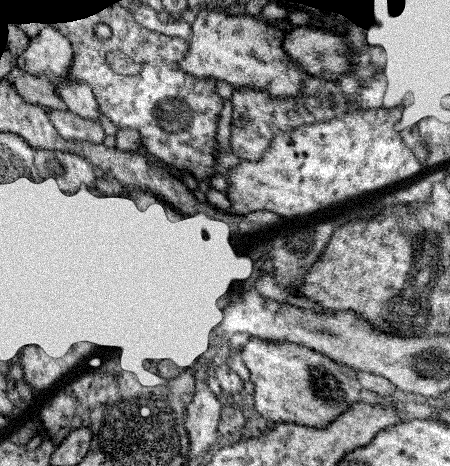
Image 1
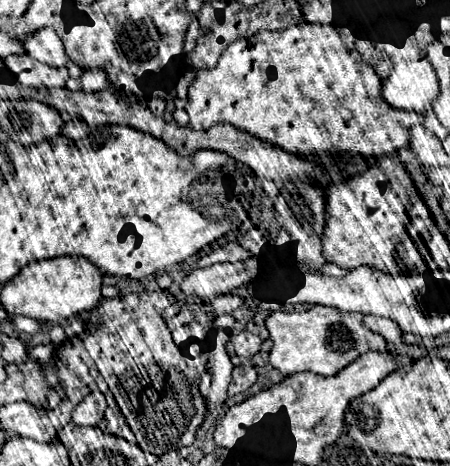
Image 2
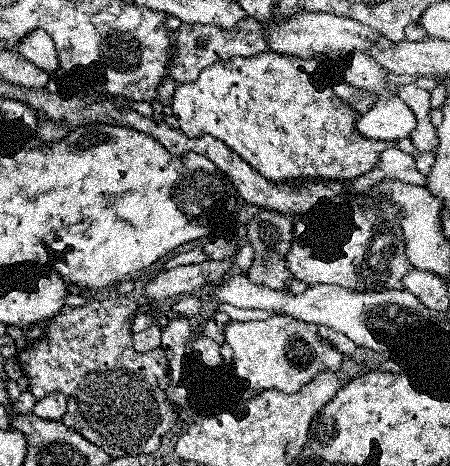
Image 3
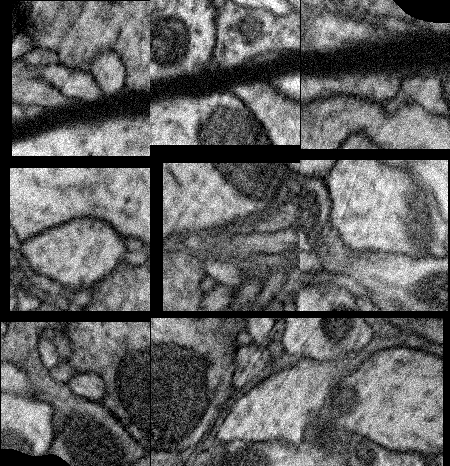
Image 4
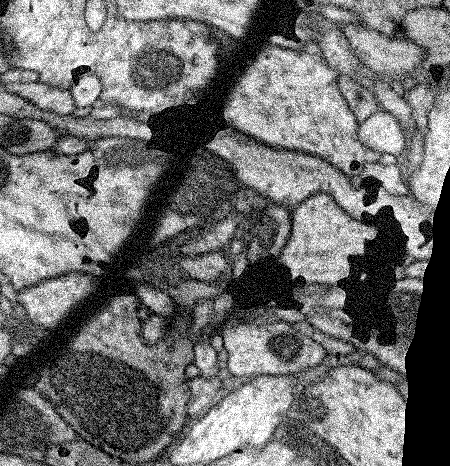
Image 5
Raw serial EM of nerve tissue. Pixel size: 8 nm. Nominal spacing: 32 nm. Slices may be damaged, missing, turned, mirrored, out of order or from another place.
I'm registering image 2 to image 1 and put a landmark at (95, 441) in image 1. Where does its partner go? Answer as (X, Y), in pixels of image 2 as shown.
(112, 403)

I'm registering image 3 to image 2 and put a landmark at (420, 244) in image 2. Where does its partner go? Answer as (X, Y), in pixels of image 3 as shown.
(378, 264)

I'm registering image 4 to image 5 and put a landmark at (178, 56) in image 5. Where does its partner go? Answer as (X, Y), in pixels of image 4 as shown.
(185, 23)

